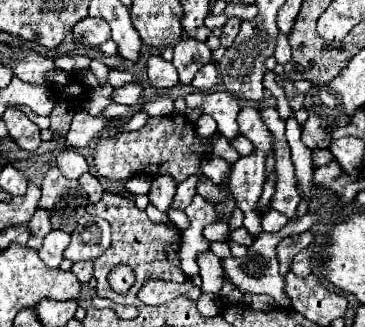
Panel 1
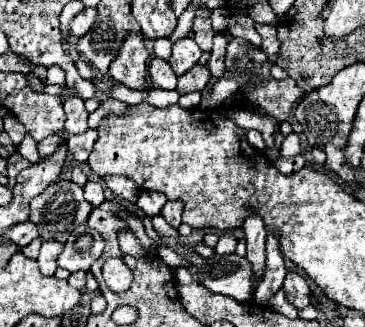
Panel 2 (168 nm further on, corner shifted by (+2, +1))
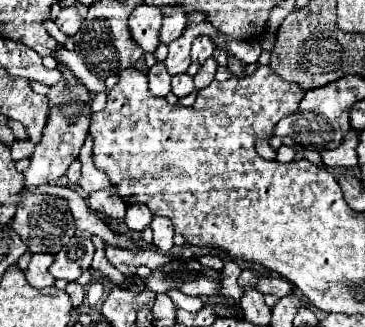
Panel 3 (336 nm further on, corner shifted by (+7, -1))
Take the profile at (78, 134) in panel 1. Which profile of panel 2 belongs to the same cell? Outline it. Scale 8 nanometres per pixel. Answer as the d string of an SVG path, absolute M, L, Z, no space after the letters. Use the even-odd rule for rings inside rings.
M54 134L54 136L44 138L42 142L38 142L38 152L40 152L40 156L50 156L50 154L54 154L54 150L58 150L58 146L62 146L62 144L64 144L64 138L58 136L58 134Z

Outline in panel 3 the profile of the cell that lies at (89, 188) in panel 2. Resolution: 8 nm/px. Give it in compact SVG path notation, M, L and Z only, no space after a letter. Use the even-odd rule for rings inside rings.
M101 190L101 192L93 192L89 196L89 208L93 212L101 212L101 214L107 214L109 218L113 220L119 220L123 222L123 216L127 212L125 204L119 200L117 194L109 192L109 190Z

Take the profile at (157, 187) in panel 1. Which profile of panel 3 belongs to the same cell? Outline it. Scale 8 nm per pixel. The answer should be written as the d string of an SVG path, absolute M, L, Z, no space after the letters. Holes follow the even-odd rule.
M135 204L131 208L127 208L127 216L125 216L125 224L129 226L129 230L135 232L143 232L149 224L151 224L151 212L149 208L145 208L145 204Z

